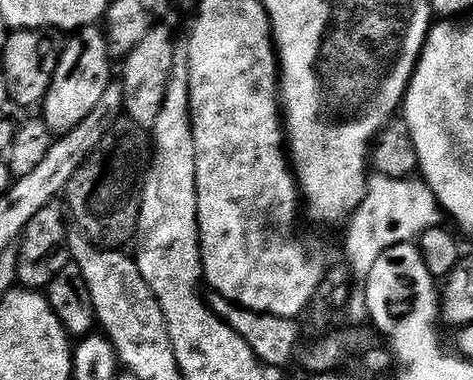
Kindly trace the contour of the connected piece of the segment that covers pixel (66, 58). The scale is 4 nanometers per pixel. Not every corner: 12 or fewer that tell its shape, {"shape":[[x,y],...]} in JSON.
{"shape":[[84,27],[62,48],[40,111],[55,136],[110,87],[110,40]]}

